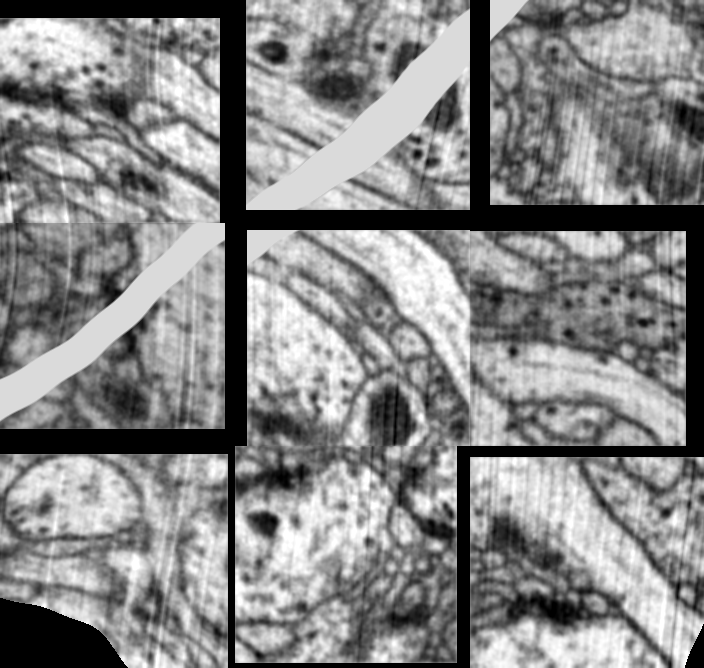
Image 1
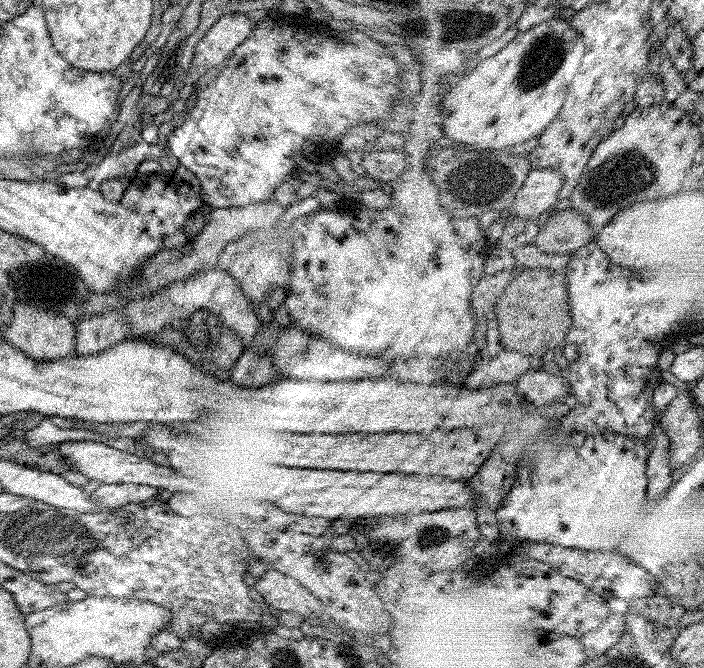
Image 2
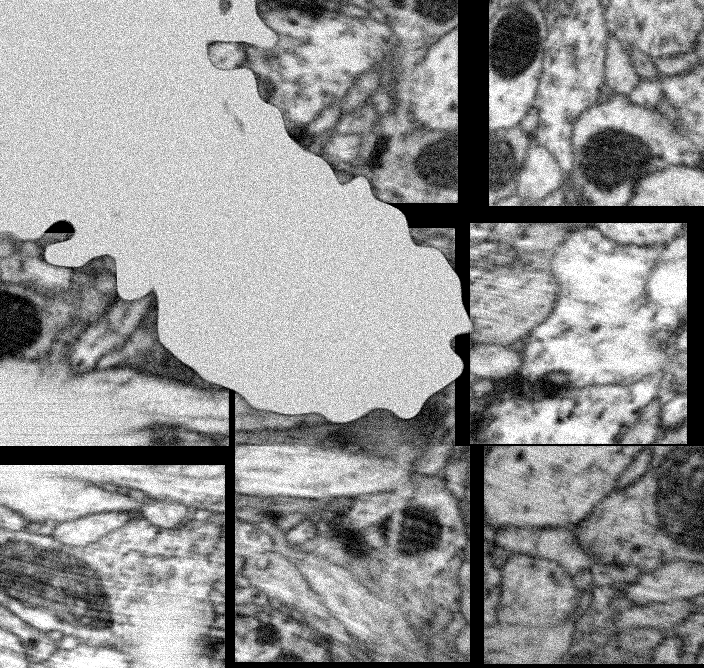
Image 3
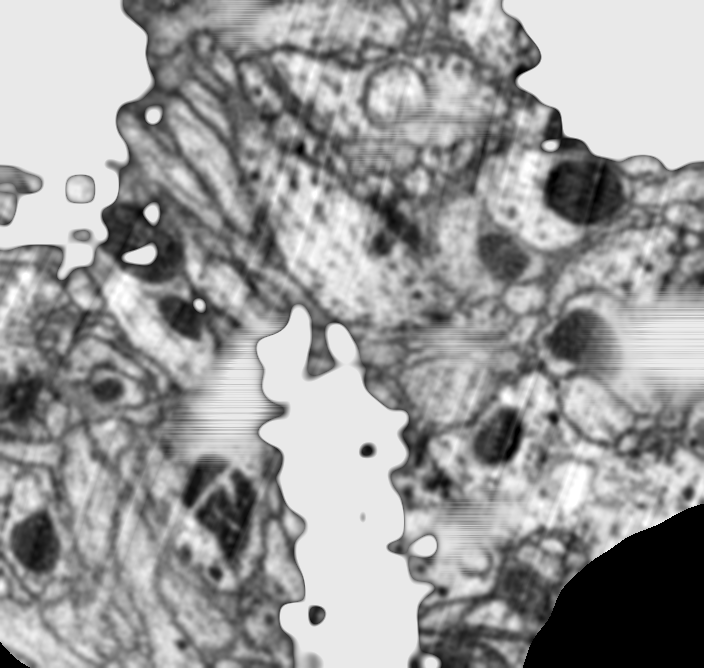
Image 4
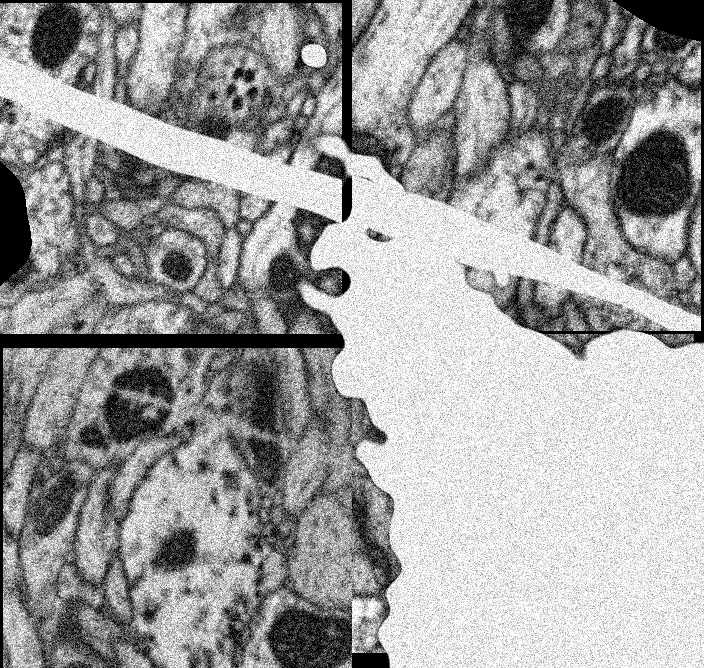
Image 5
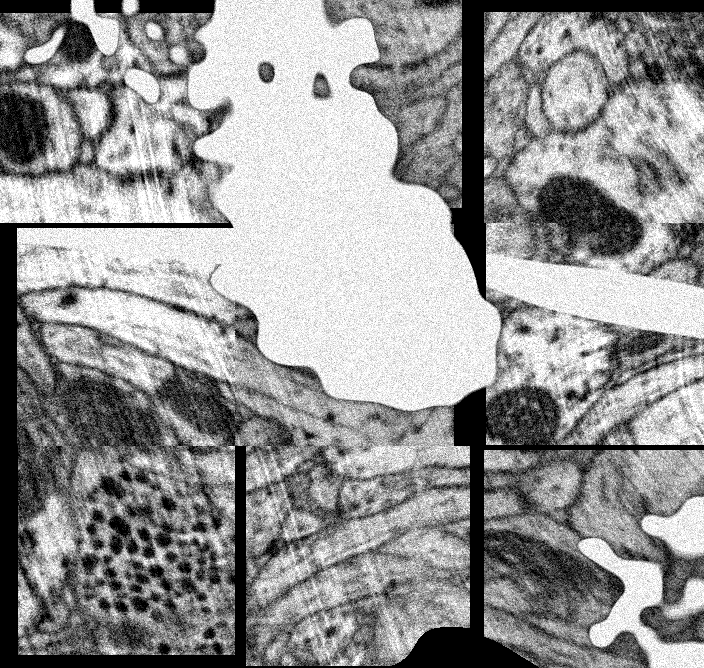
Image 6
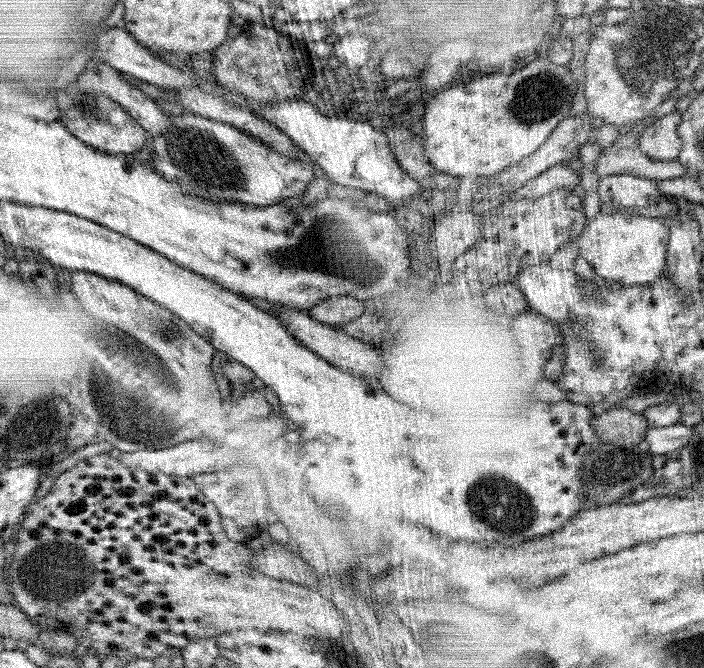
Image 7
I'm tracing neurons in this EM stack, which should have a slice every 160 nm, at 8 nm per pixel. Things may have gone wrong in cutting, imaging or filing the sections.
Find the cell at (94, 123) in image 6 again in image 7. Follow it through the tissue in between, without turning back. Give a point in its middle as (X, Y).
(99, 77)

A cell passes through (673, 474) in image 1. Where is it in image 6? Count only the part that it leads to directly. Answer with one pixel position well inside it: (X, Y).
(88, 348)

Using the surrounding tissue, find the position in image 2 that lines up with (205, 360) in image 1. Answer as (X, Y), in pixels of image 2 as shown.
(428, 235)

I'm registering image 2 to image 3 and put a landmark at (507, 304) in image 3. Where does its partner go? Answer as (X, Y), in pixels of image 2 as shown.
(523, 319)

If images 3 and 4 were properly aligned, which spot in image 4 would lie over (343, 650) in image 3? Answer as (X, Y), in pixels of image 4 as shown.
(88, 561)

